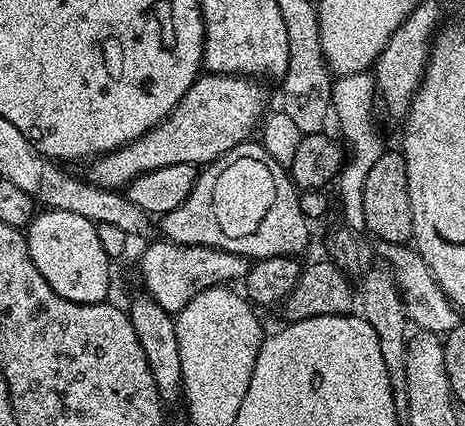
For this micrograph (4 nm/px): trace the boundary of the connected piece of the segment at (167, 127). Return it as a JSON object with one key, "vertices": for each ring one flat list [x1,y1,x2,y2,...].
{"vertices":[[207,73,196,77,189,91,176,103,171,114,164,121,158,121,145,135,141,135,135,141,114,149,111,153,94,158,90,162,90,183,99,185,102,189,119,191,130,185,133,179,149,171,157,171,157,167,169,167,173,163,189,163,196,167,203,167,215,161,224,153,228,153,234,145,242,145,252,136,251,132,254,129,256,132,265,113,265,110,263,111,263,89,259,85,262,84,258,80,230,73]]}

